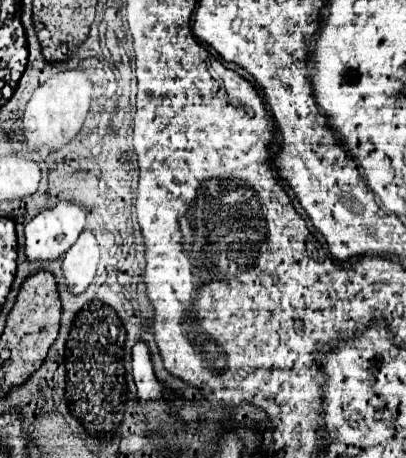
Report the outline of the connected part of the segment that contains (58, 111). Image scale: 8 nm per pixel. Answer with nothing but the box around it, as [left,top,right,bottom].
[22,66,94,152]

